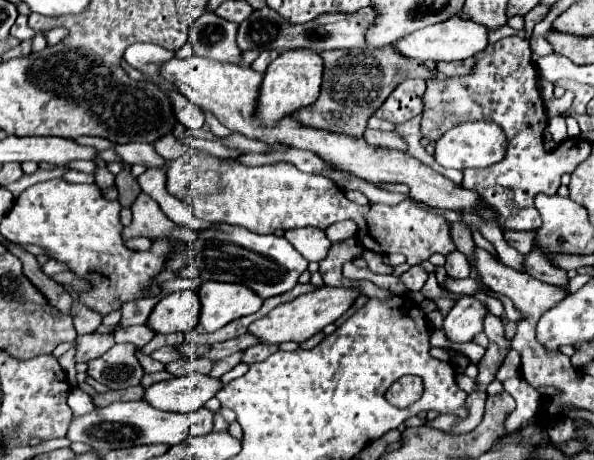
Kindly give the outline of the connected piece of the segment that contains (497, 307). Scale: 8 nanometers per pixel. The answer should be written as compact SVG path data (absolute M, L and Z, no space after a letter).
M479 291L479 293L476 293L475 297L477 297L477 299L479 299L479 301L481 301L484 305L486 305L487 309L489 309L489 311L493 315L495 315L499 318L503 317L505 310L504 310L503 304L501 303L500 300L489 297L481 291Z

